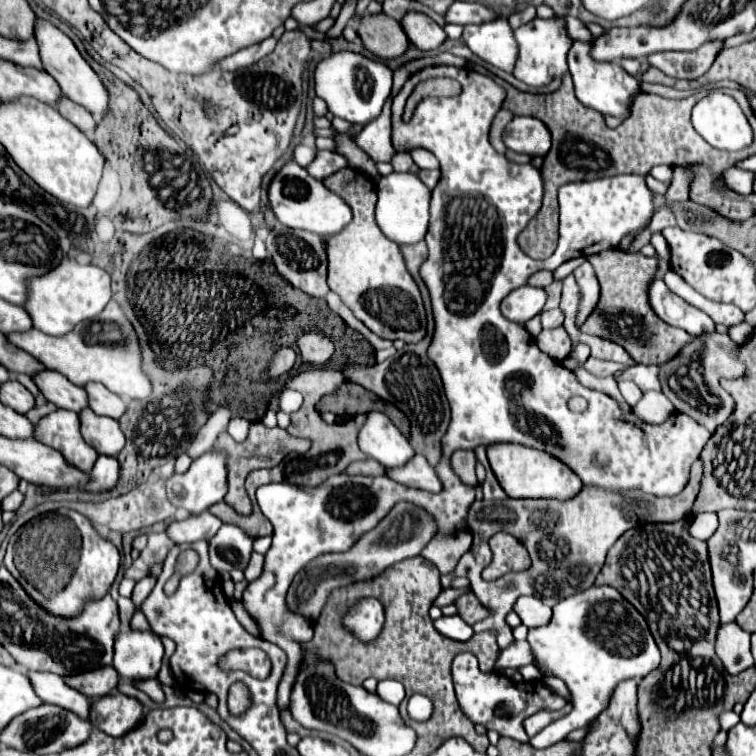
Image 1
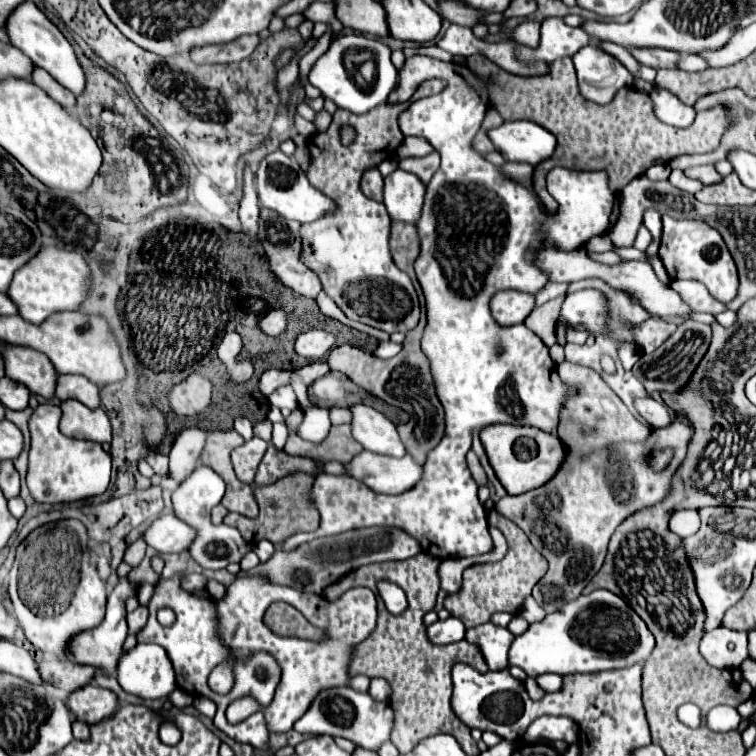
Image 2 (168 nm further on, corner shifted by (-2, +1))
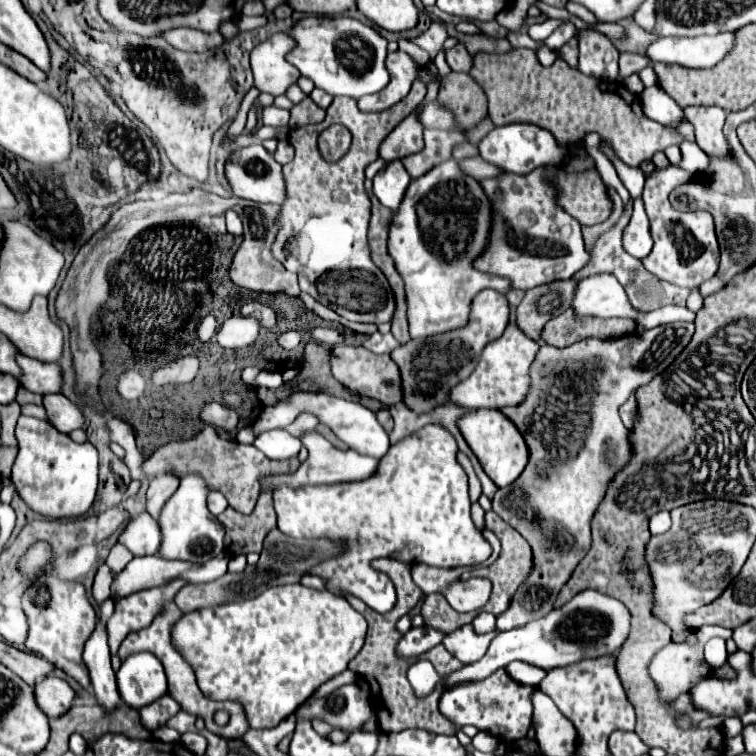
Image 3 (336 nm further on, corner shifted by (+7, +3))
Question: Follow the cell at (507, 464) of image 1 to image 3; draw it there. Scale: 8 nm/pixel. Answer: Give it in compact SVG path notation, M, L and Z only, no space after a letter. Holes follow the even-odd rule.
M470 410L464 414L458 422L458 430L462 432L464 440L468 442L470 450L476 454L478 462L482 464L484 472L492 478L492 482L502 488L510 486L520 472L524 470L524 464L528 462L528 448L524 444L524 438L520 436L518 428L498 410Z

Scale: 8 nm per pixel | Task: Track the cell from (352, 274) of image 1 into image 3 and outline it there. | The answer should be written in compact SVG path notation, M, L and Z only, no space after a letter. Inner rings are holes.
M420 78L414 80L404 100L382 112L360 112L354 98L336 96L320 124L290 130L290 144L296 148L296 158L284 166L286 200L280 208L280 230L272 244L272 256L280 260L286 270L298 274L302 292L308 292L322 304L326 302L334 312L354 322L382 324L390 322L394 312L390 284L380 268L372 264L366 240L370 198L364 190L364 168L378 158L382 140L424 100L424 96L426 84ZM332 124L342 124L352 134L348 154L334 164L320 158L316 146L318 134Z

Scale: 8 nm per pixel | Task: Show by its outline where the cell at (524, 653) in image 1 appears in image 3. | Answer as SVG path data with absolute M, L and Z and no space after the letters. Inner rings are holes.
M462 626L462 628L454 630L452 634L446 634L442 644L462 664L472 664L472 662L478 662L486 654L486 650L488 650L494 636L496 636L496 632L476 634L472 630L472 626Z

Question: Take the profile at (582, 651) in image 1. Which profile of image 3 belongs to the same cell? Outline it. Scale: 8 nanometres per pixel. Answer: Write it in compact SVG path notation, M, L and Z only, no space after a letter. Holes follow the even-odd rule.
M584 590L576 594L568 604L564 604L558 610L552 610L548 616L526 624L524 628L508 630L508 632L498 632L486 652L486 656L474 664L466 664L460 670L452 672L450 676L440 678L432 664L428 660L418 660L410 666L408 670L408 680L414 688L414 694L418 698L426 698L436 686L444 684L444 690L464 684L470 680L484 680L498 668L506 668L514 660L524 660L528 664L540 666L544 670L552 670L556 666L568 666L574 664L576 660L584 658L596 658L596 656L606 656L614 654L620 644L628 638L630 632L630 612L620 604L618 600L612 600L610 596L604 596L596 590Z

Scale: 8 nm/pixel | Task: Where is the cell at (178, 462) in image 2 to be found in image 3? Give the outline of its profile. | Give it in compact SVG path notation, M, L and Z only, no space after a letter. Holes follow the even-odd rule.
M168 472L164 476L156 476L152 482L150 482L150 488L148 488L148 502L146 502L146 510L148 514L156 520L162 506L166 504L166 500L176 492L178 488L178 482L176 476L168 476Z

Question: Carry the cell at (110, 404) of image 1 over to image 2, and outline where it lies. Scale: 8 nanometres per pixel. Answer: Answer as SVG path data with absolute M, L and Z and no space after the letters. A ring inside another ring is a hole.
M61 376L61 390L57 390L59 400L79 400L87 408L95 410L101 406L99 388L85 376Z

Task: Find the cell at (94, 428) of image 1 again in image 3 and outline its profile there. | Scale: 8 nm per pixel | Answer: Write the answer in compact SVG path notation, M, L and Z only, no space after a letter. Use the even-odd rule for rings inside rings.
M46 394L44 408L46 408L46 414L48 414L52 426L64 434L70 434L72 430L80 428L84 422L82 412L62 394Z

